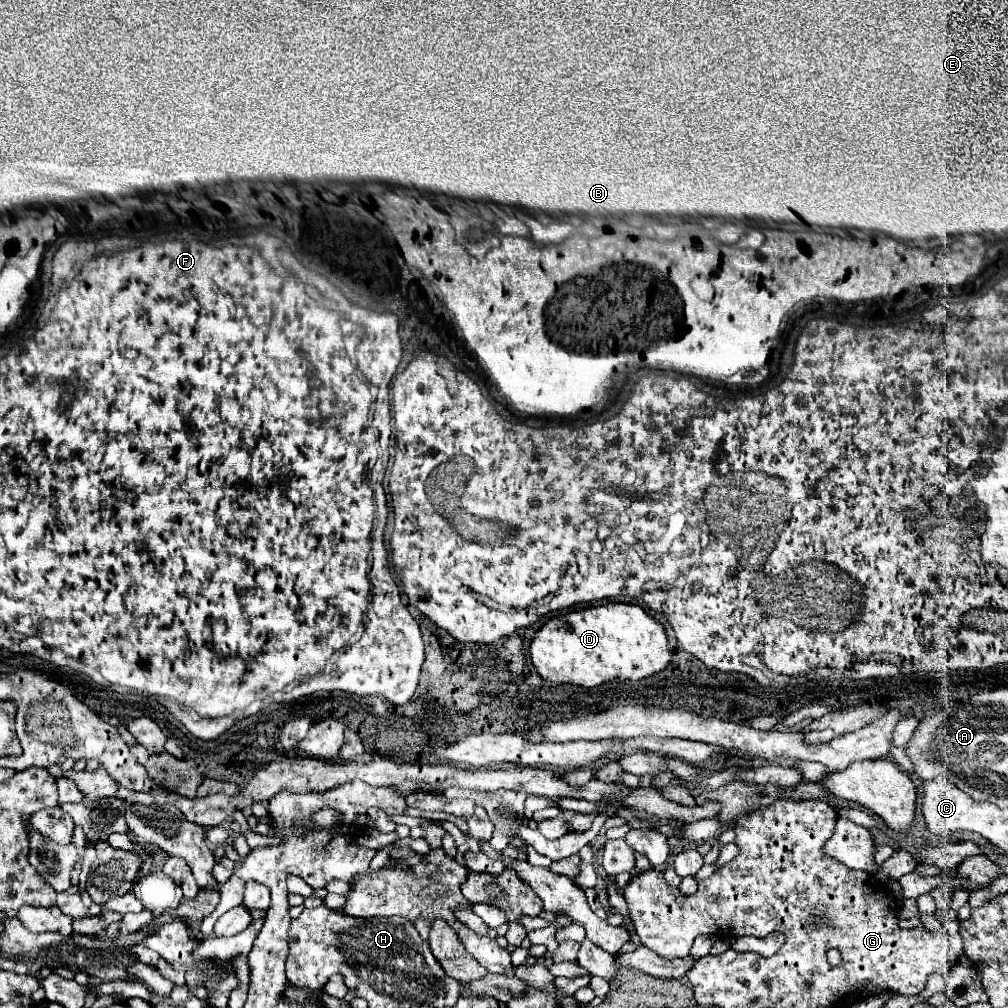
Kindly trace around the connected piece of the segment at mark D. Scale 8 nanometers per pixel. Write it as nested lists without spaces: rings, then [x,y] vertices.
[[[607,603],[553,617],[539,627],[529,651],[535,669],[545,681],[583,687],[597,687],[613,679],[637,681],[659,673],[671,661],[665,627],[633,603]]]

